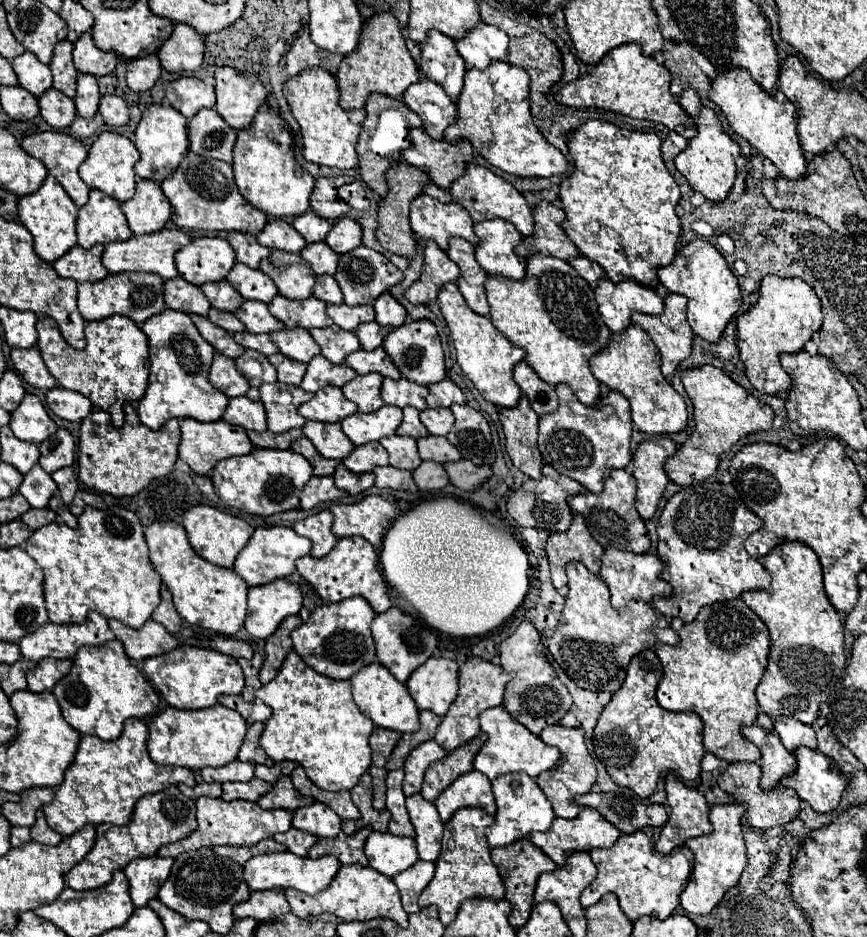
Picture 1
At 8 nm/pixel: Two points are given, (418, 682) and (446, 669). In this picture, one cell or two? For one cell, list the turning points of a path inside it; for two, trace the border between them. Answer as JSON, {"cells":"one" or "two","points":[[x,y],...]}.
{"cells":"one","points":[[431,689]]}

